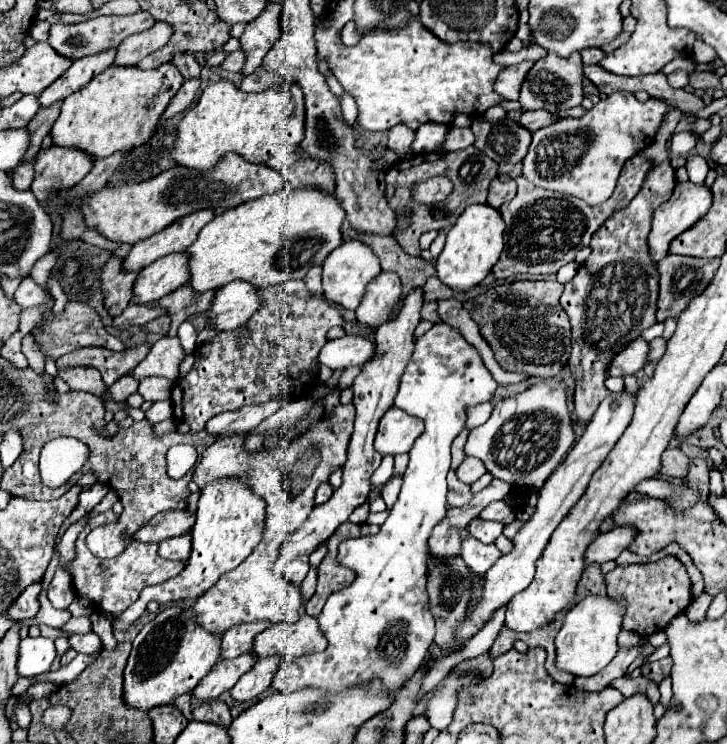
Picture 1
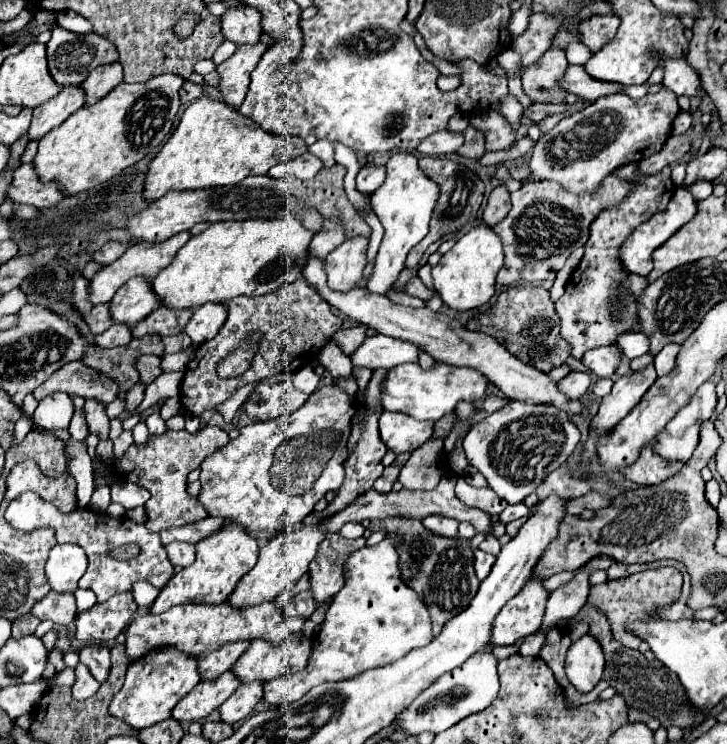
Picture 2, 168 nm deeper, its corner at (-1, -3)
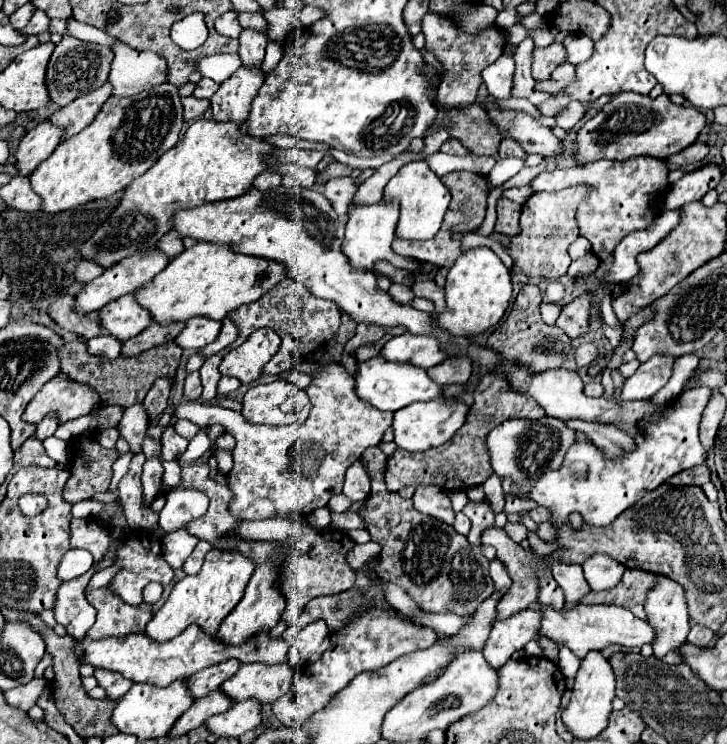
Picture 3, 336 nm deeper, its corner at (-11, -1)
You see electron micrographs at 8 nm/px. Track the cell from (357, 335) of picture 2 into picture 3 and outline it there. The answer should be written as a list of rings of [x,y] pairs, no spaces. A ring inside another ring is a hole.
[[[369,447],[361,459],[371,477],[371,493],[359,507],[357,515],[365,521],[371,541],[383,547],[379,563],[375,565],[375,575],[403,587],[425,613],[475,613],[479,603],[493,593],[489,561],[481,555],[481,547],[467,545],[467,537],[453,531],[451,525],[419,513],[411,499],[387,491],[383,481],[387,455],[379,447]]]

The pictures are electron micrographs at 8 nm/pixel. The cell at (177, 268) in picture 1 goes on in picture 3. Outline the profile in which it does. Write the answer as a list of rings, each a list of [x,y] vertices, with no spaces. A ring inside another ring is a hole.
[[[131,293],[105,305],[99,311],[99,323],[107,335],[123,343],[139,335],[151,323],[151,319],[147,319],[145,309],[139,309],[139,305],[135,305],[135,297]]]

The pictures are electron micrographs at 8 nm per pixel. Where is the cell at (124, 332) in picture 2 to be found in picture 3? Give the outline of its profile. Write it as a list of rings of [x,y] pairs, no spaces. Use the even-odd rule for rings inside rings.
[[[99,335],[91,341],[87,341],[87,351],[97,357],[115,359],[115,357],[119,357],[119,349],[121,349],[119,341],[111,341],[111,337],[107,337],[107,335]]]

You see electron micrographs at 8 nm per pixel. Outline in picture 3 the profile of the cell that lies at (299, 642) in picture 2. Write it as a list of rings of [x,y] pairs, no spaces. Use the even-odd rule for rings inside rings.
[[[285,661],[283,665],[241,665],[233,677],[229,677],[219,689],[233,701],[255,699],[261,705],[273,703],[283,697],[293,685],[295,671]]]

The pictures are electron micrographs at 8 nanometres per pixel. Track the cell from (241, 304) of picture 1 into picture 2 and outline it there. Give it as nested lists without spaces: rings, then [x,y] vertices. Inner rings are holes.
[[[205,303],[195,309],[193,317],[185,327],[185,333],[191,337],[193,345],[201,345],[219,333],[227,315],[227,303]]]

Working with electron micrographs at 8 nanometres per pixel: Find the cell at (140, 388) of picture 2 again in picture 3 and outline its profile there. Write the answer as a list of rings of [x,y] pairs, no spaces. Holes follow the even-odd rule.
[[[133,405],[131,409],[125,409],[117,429],[119,429],[119,435],[129,443],[129,451],[133,455],[143,451],[143,439],[145,439],[147,427],[149,427],[147,413],[141,405]]]

